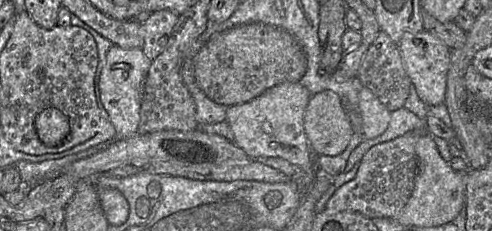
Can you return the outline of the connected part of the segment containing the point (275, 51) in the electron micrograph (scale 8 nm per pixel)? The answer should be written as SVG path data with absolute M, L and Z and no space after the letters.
M264 23L240 25L213 34L194 58L198 86L216 103L239 105L285 82L299 82L307 69L305 53L288 31Z

